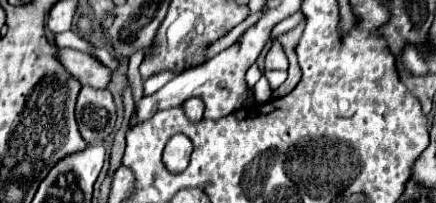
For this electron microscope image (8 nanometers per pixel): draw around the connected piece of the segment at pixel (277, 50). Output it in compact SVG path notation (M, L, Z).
M272 42L272 48L266 54L266 70L288 70L288 58L280 42Z

